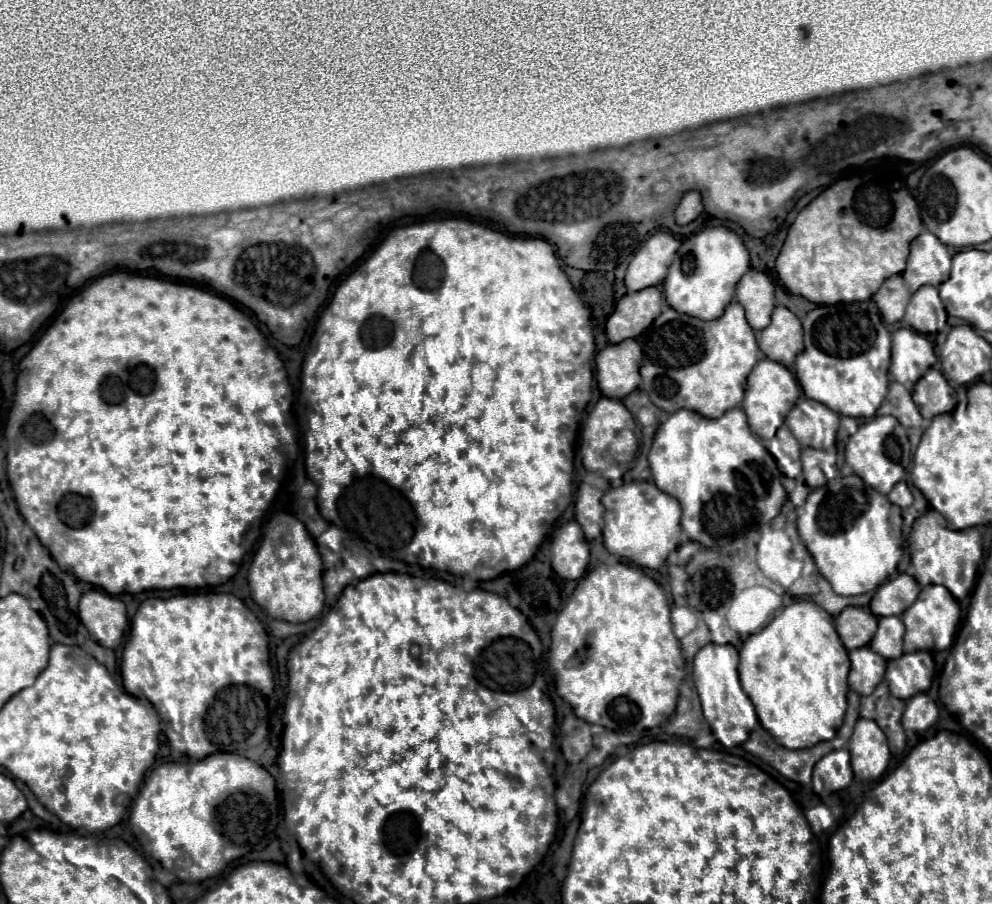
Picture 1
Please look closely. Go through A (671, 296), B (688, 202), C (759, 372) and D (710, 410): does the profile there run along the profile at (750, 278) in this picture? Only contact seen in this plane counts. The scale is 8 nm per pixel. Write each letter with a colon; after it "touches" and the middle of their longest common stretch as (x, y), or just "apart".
A: touches (741, 277)
B: apart
C: apart
D: touches (745, 316)

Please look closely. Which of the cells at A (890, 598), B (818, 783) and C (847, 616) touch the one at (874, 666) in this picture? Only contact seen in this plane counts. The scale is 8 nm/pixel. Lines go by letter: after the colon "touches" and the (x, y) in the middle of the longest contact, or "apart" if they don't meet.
A: apart
B: apart
C: touches (858, 647)

